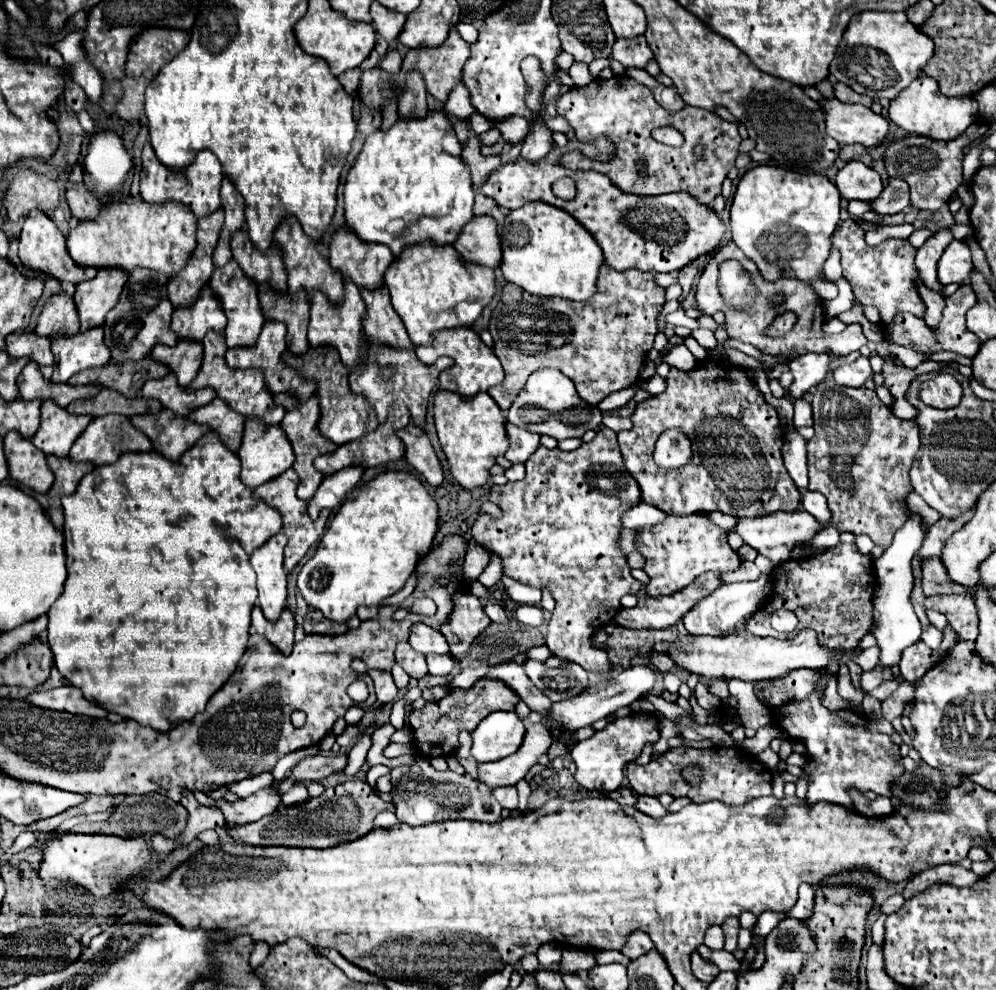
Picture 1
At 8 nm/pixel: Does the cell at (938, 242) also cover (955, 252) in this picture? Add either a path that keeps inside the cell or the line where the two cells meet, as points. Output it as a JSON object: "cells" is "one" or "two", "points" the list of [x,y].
{"cells":"two","points":[[944,287],[936,279],[936,265],[941,259],[945,248],[954,240]]}

